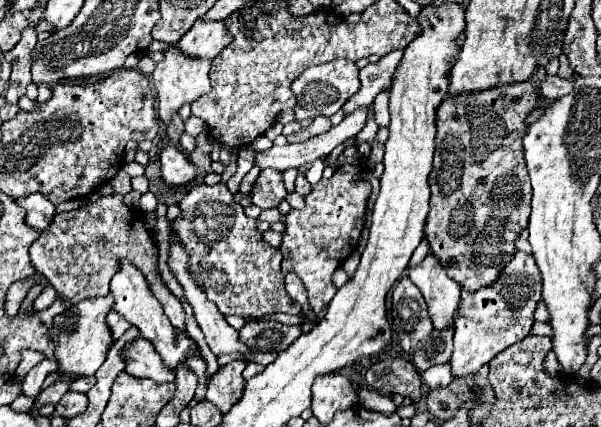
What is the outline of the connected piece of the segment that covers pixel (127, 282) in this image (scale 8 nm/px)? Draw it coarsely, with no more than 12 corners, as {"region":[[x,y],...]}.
{"region":[[128,260],[110,280],[114,310],[176,370],[194,346],[174,334],[146,276]]}

